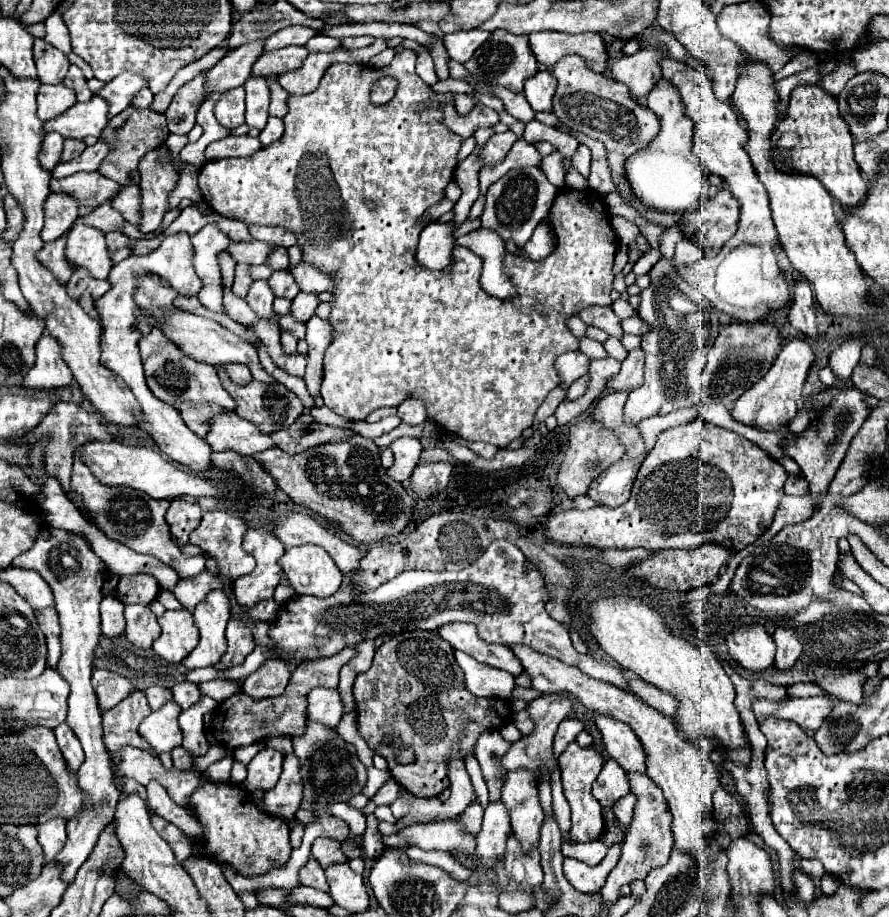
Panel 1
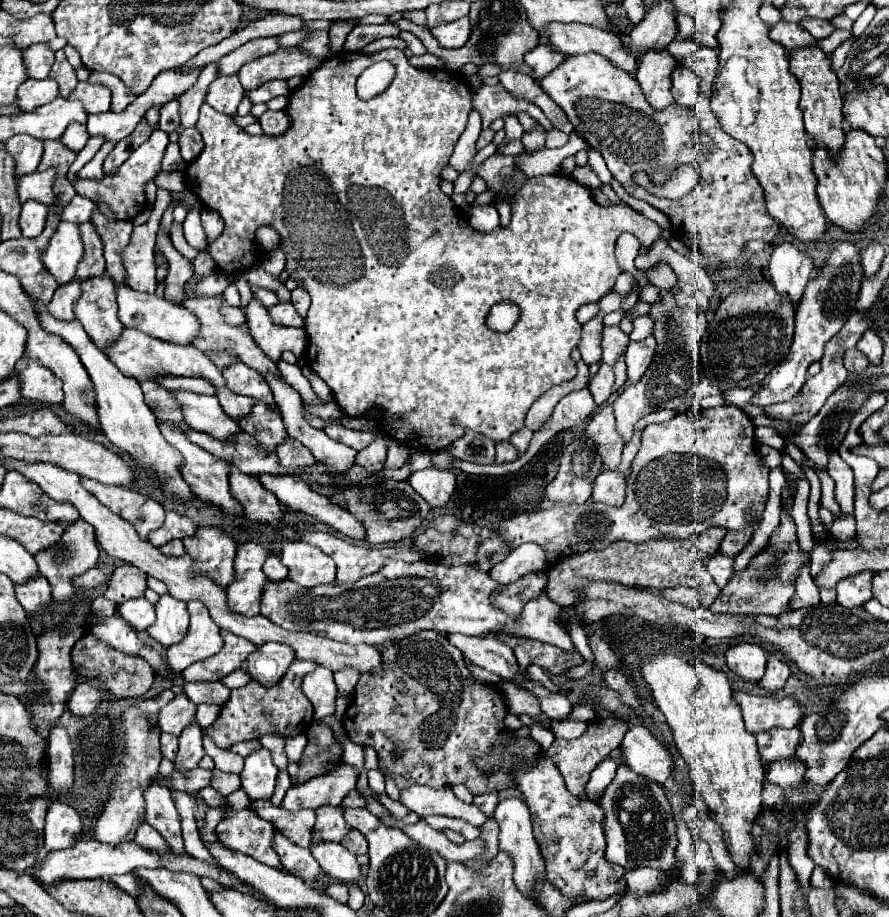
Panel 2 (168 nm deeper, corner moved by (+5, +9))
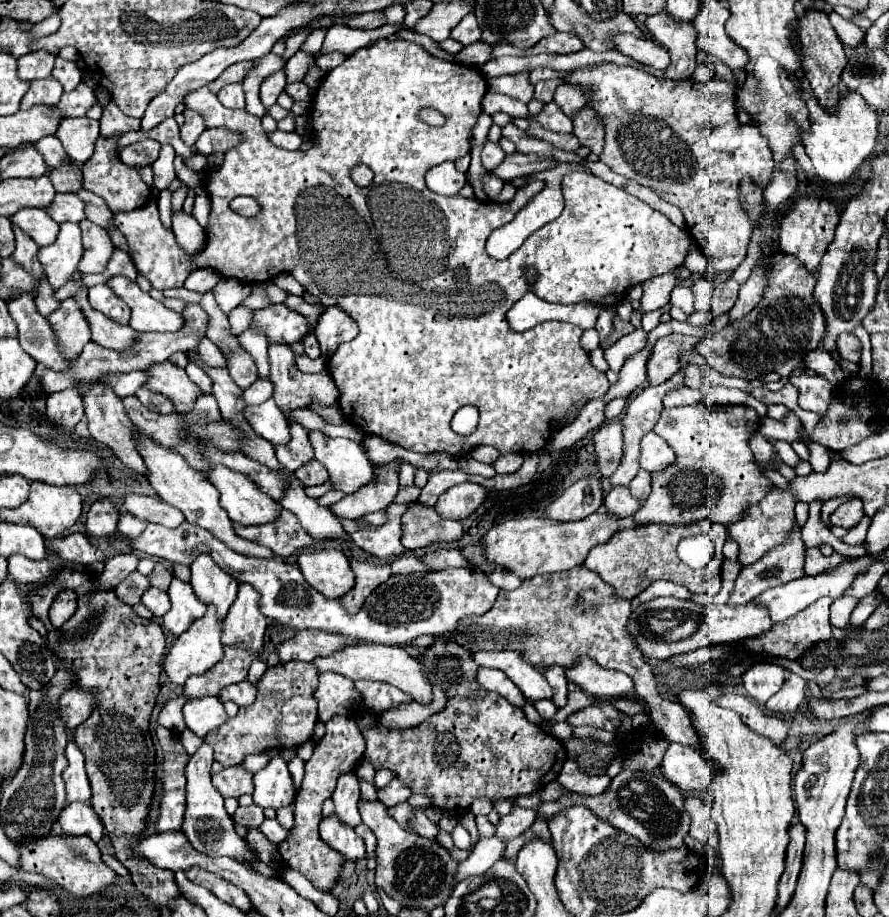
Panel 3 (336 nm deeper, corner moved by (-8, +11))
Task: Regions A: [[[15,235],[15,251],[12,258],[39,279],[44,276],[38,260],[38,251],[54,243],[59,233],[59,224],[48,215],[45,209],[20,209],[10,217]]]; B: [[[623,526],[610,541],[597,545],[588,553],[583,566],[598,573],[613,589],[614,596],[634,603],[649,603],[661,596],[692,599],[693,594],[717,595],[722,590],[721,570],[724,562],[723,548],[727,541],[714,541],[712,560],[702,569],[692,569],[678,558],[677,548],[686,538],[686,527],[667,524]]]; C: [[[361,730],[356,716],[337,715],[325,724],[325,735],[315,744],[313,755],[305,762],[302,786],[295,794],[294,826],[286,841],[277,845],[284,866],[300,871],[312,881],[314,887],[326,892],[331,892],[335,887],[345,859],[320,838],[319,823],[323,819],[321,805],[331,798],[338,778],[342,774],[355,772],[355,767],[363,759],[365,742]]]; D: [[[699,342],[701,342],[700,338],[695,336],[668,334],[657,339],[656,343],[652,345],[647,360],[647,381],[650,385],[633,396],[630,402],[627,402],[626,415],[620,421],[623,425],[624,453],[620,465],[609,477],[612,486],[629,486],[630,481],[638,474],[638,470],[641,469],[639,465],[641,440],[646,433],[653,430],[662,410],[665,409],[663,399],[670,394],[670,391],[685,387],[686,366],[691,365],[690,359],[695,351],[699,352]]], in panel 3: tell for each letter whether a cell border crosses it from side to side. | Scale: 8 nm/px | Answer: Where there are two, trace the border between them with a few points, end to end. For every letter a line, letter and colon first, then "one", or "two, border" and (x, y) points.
A: two, border (13, 224), (27, 234), (41, 247)
B: two, border (692, 594), (682, 584), (672, 580), (658, 579), (654, 580), (634, 600)
C: one
D: two, border (698, 344), (683, 349), (678, 354), (678, 369), (666, 380), (650, 385)

